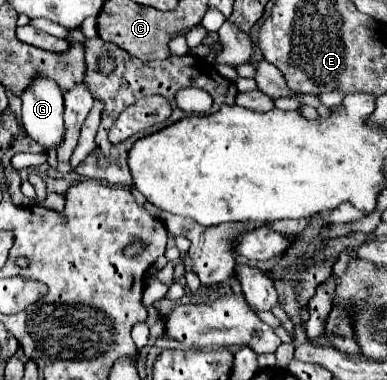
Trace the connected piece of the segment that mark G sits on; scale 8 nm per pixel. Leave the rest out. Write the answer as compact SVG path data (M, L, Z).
M34 80L22 94L22 124L44 152L54 152L64 138L64 98L54 80Z

